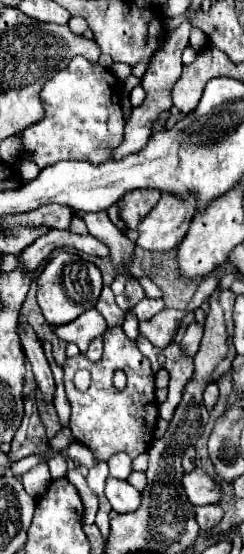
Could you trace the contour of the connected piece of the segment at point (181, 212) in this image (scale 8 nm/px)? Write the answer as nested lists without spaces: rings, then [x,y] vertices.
[[[162,193],[158,205],[138,225],[138,245],[150,251],[166,251],[176,247],[196,213],[196,197],[178,197]]]

